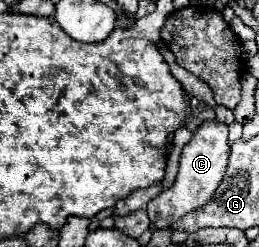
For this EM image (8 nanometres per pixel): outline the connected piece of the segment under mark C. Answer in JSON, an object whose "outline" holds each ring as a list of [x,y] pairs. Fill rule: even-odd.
{"outline":[[[205,121],[193,135],[193,139],[183,147],[181,161],[179,161],[179,173],[175,179],[175,185],[171,189],[161,191],[155,199],[149,201],[147,213],[151,223],[157,219],[165,221],[179,221],[179,217],[185,217],[187,213],[193,213],[195,209],[201,209],[215,193],[219,183],[223,181],[227,159],[229,159],[229,145],[227,145],[227,125],[217,121]]]}

